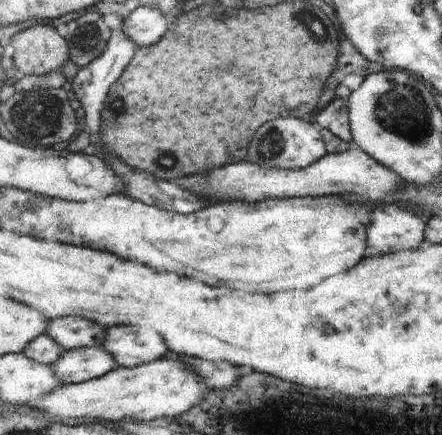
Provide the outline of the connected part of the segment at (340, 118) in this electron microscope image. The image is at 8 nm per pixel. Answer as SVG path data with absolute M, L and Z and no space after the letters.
M335 97L320 113L304 117L320 129L327 129L341 140L352 144L349 124L349 107L346 99Z

